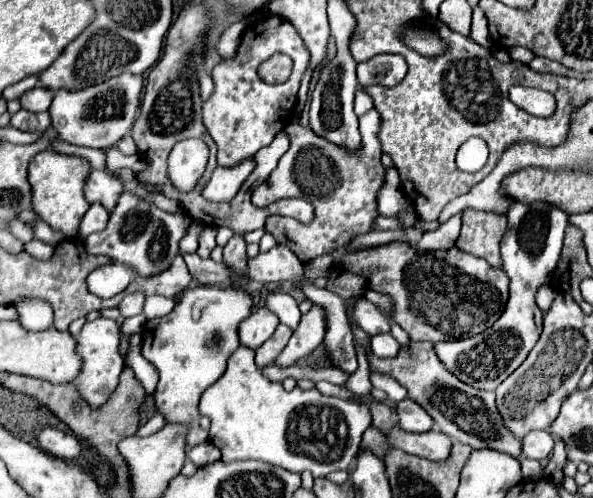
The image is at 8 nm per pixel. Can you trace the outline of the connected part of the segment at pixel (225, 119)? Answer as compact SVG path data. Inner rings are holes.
M267 16L253 20L243 36L241 44L231 58L223 58L211 72L215 82L215 92L203 104L203 124L211 138L215 140L219 154L217 160L221 166L239 164L245 156L253 156L257 150L269 146L277 132L287 126L287 120L295 102L301 76L309 64L309 52L305 52L299 32L281 16ZM274 53L285 53L293 60L293 72L283 84L265 84L257 68Z

